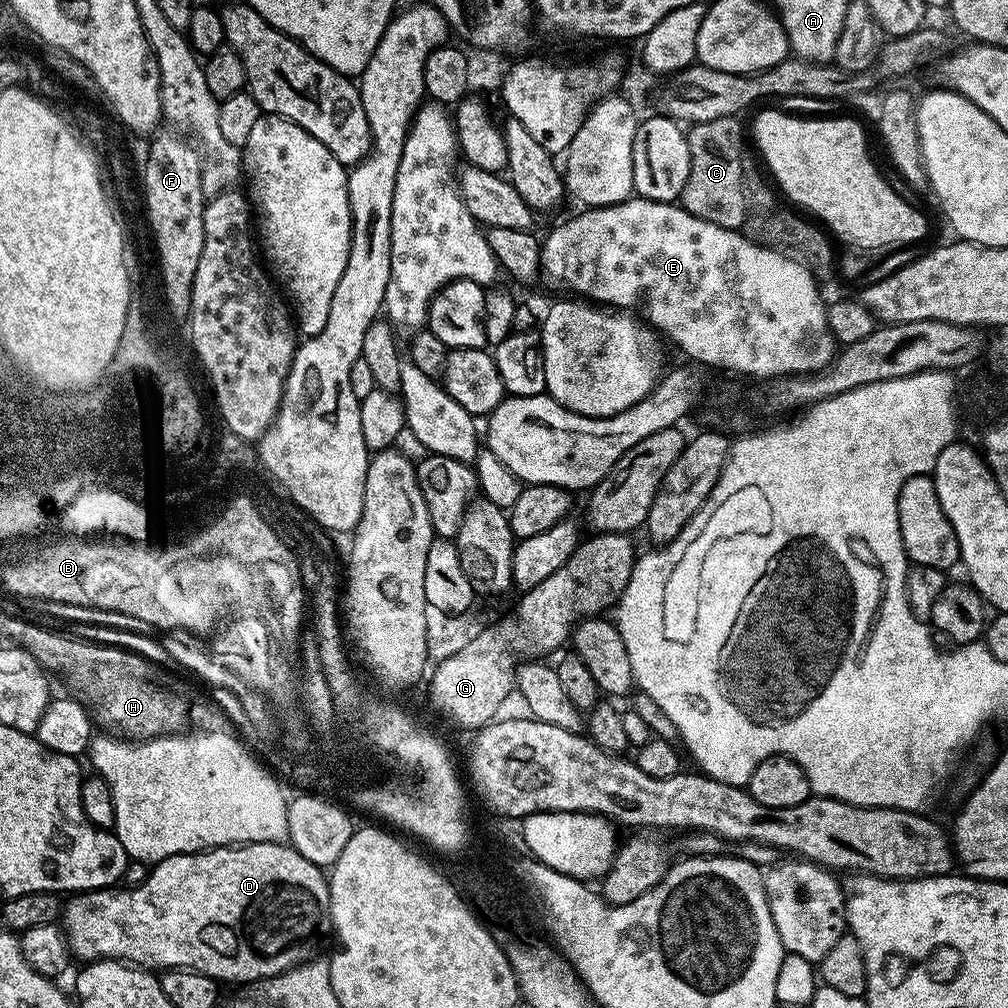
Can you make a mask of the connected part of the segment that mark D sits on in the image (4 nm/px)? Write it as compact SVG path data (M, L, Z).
M287 842L181 852L151 865L149 872L152 873L133 888L113 886L67 897L62 908L62 927L75 959L77 956L80 962L119 960L145 970L189 968L217 982L259 982L313 959L324 939L333 935L325 873L314 862L306 862Z

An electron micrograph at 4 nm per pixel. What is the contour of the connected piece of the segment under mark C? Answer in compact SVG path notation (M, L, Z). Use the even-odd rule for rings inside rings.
M727 116L726 118L714 118L710 122L702 122L701 124L691 125L687 129L686 135L688 138L688 145L690 146L690 178L686 178L686 186L682 190L680 199L678 201L680 207L686 209L690 214L694 214L698 218L706 218L706 222L714 222L723 228L735 228L737 230L743 229L744 219L746 218L746 198L744 197L744 162L746 153L744 153L744 136L746 140L746 132L740 129L741 121L735 116Z

